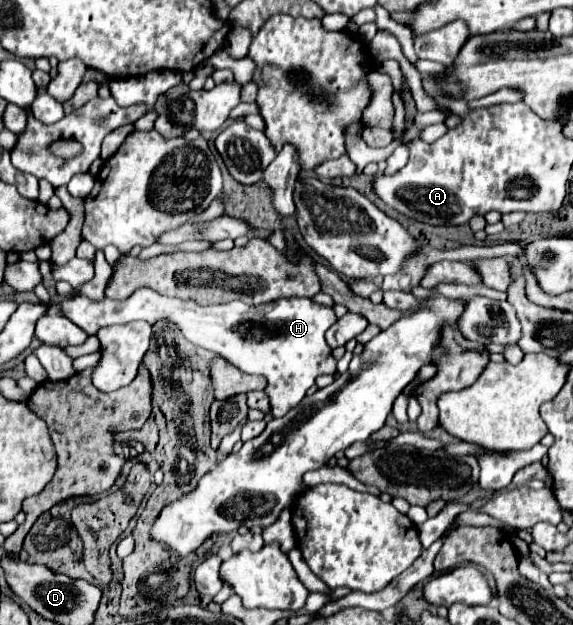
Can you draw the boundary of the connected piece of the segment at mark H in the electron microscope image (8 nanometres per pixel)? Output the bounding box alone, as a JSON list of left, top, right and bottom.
[58,288,336,418]

